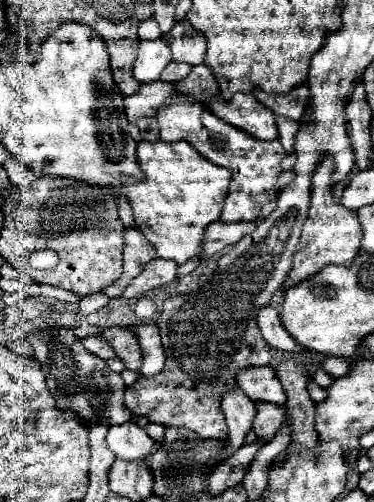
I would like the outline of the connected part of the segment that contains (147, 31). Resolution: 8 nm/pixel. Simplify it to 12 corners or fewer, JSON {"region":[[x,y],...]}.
{"region":[[152,17],[138,25],[140,39],[160,37],[158,23]]}

